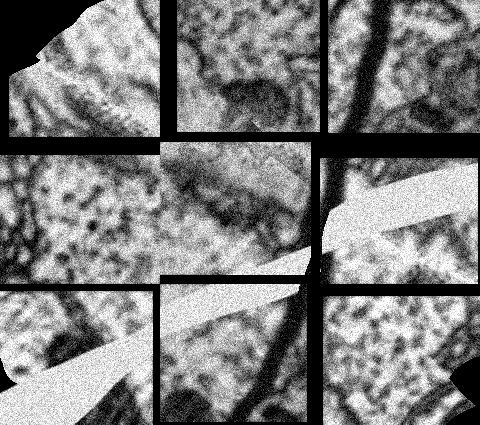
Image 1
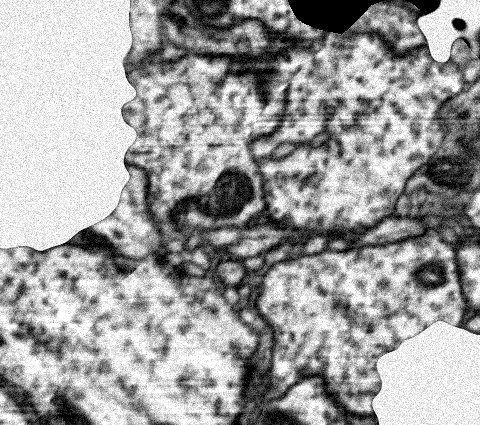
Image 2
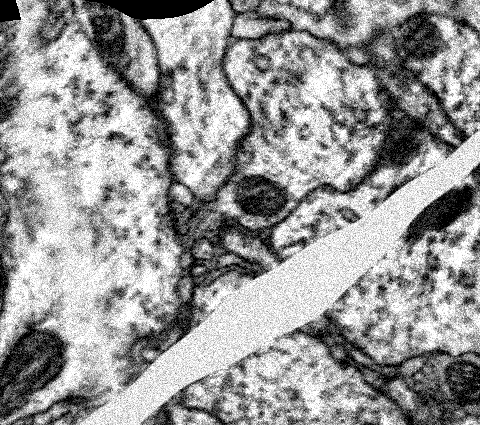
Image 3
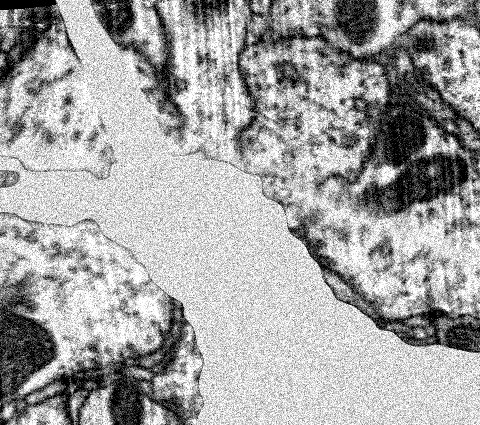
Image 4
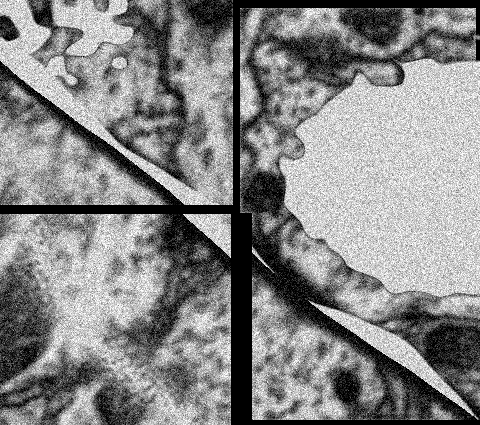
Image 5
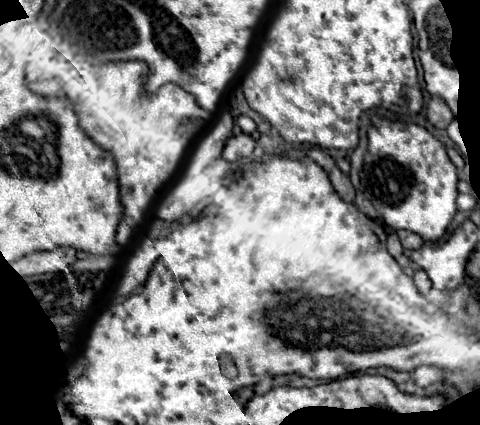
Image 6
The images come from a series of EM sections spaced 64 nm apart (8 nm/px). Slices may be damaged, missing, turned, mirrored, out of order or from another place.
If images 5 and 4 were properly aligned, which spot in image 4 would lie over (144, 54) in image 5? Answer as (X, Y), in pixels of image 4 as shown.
(145, 72)

